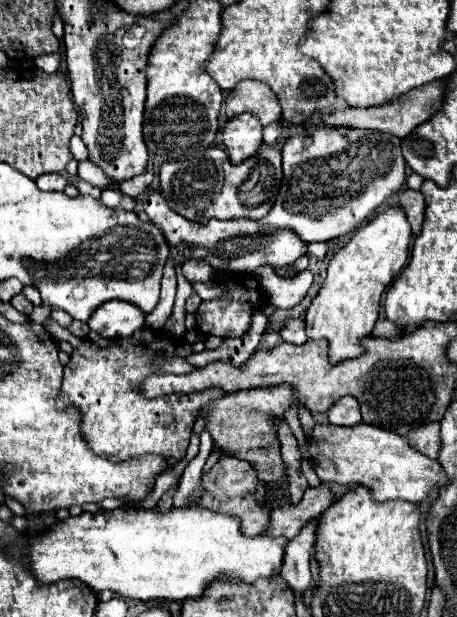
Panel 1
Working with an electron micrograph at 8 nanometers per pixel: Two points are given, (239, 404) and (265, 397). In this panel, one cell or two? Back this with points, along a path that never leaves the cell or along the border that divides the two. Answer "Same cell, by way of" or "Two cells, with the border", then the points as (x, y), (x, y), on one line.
Same cell, by way of (252, 399)

